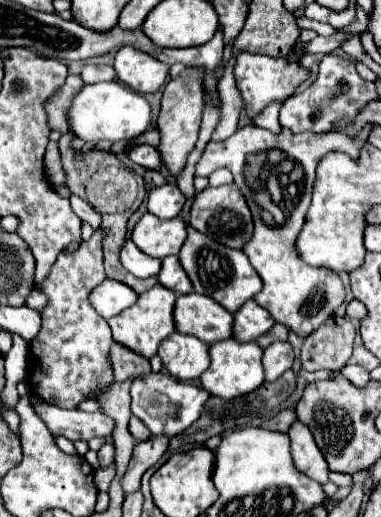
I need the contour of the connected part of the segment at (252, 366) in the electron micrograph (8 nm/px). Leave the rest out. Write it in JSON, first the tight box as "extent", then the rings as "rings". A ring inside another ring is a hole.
{"extent":[201,339,265,399],"rings":[[[225,339],[225,341],[213,343],[209,353],[211,353],[211,365],[201,375],[201,383],[203,383],[203,389],[209,391],[211,395],[221,395],[223,399],[233,399],[237,395],[245,395],[245,393],[257,389],[265,381],[265,373],[263,373],[263,365],[261,365],[263,349],[259,347],[257,341],[239,343],[235,339]]]}

